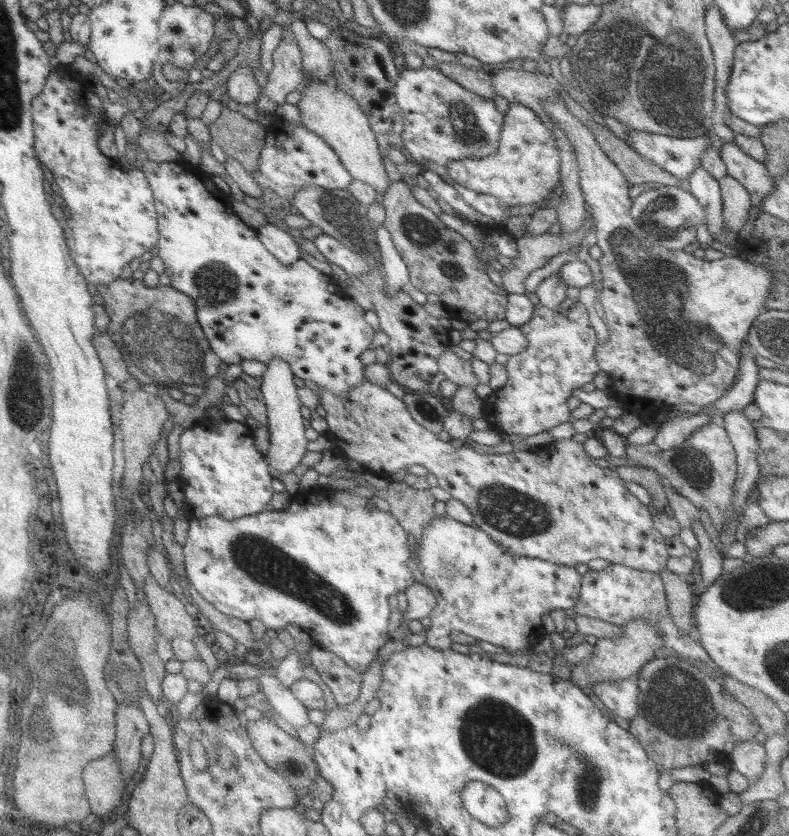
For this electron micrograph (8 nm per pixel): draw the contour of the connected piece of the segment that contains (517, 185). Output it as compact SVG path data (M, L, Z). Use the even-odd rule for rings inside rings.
M511 102L508 104L507 110L502 116L502 125L496 151L484 157L462 158L448 162L446 173L455 184L458 184L463 189L492 196L505 206L537 204L535 208L539 209L539 204L550 198L552 191L559 187L559 165L559 149L555 144L554 138L541 123L539 117L533 113L533 110L523 106L521 103Z

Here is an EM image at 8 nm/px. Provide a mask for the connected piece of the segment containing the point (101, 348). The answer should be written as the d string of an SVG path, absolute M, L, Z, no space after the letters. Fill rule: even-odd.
M96 332L92 337L92 345L96 350L104 372L120 383L130 378L125 358L123 358L120 350L114 345L108 335Z

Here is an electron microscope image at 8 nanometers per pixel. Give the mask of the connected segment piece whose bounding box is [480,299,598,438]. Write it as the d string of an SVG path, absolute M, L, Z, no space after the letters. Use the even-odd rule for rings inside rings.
M578 300L574 301L565 314L536 306L531 319L518 328L527 346L506 362L504 386L491 391L480 402L481 416L492 430L501 435L515 434L527 438L539 432L548 432L557 424L571 422L565 401L573 389L589 388L598 372L593 359L597 344L594 331L585 307Z

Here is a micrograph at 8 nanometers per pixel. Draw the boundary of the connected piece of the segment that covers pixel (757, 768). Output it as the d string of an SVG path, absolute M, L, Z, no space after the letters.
M741 741L725 757L731 762L731 769L741 774L749 783L755 783L765 766L765 752L755 741Z

